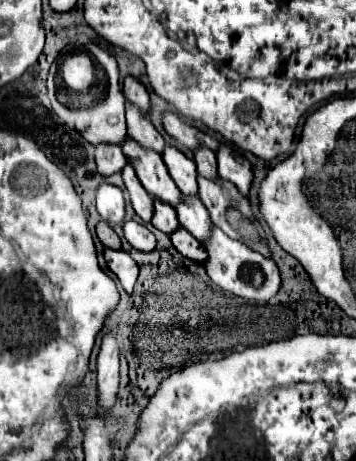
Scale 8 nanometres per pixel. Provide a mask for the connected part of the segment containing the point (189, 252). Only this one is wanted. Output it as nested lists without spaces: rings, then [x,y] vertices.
[[[179,228],[173,236],[171,236],[173,246],[189,260],[195,260],[199,264],[207,262],[207,250],[201,246],[201,242],[197,242],[185,228]]]

